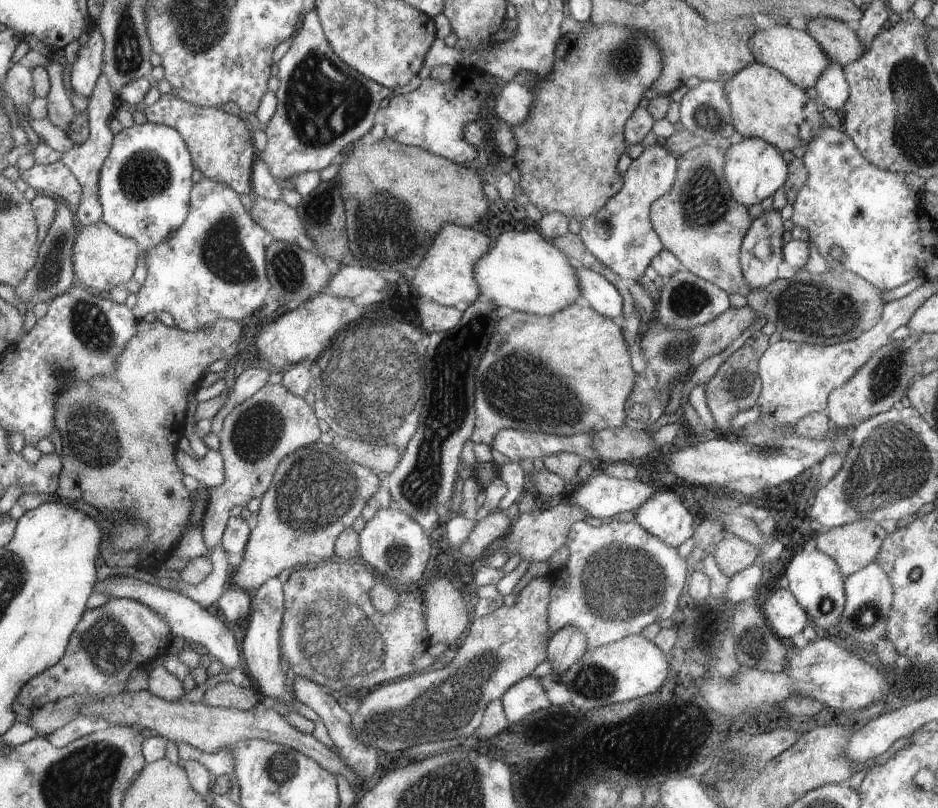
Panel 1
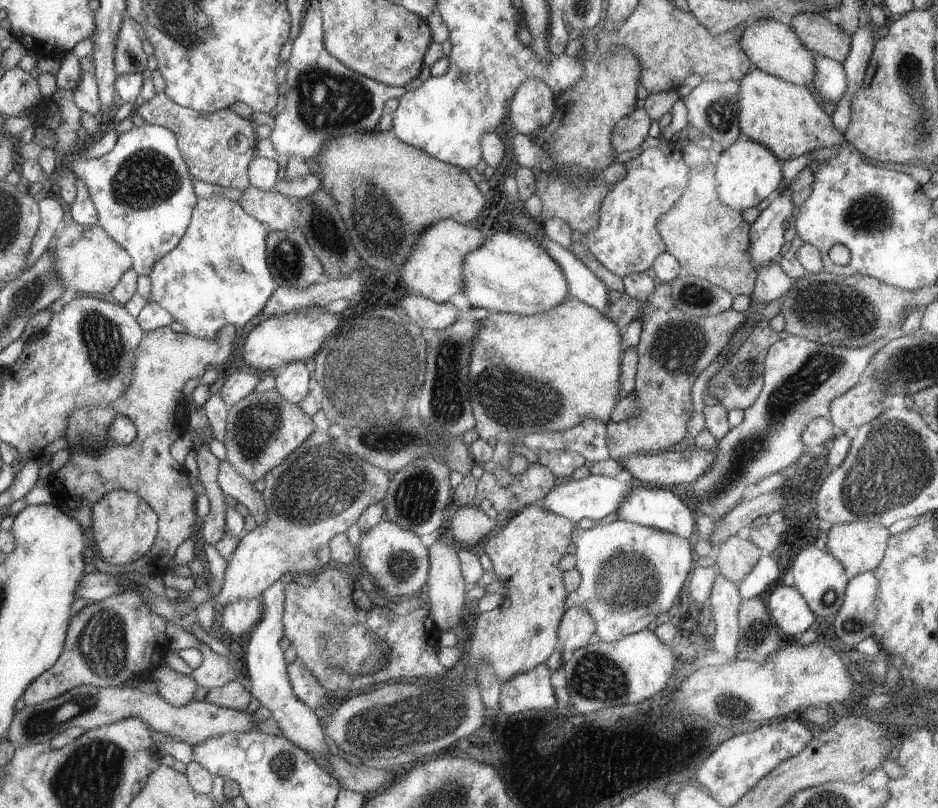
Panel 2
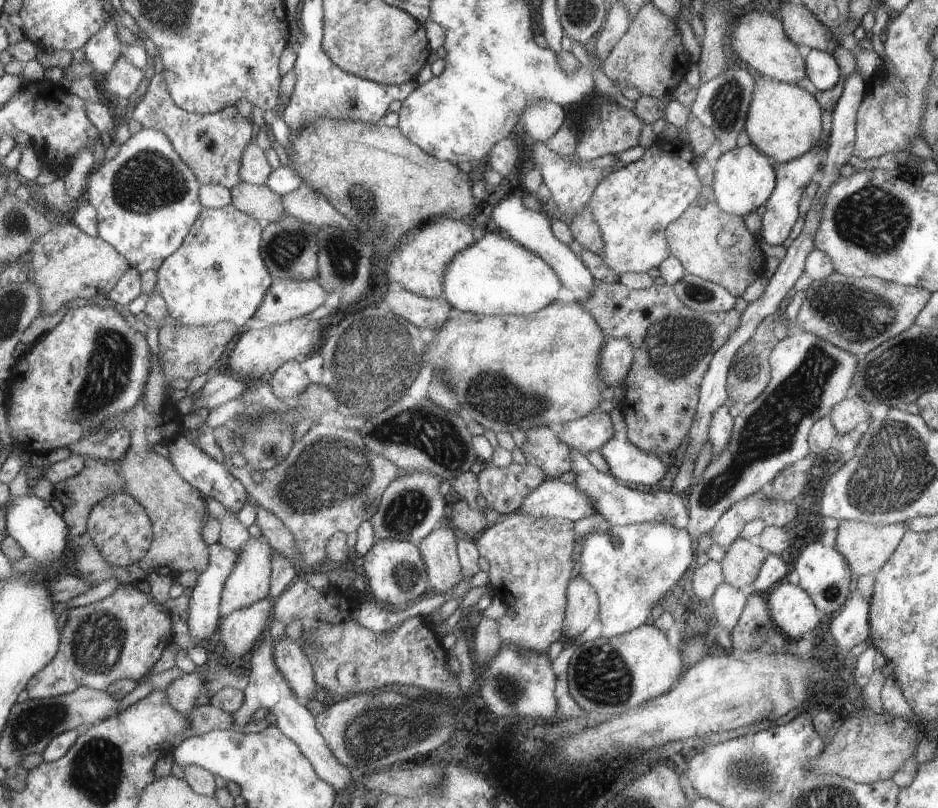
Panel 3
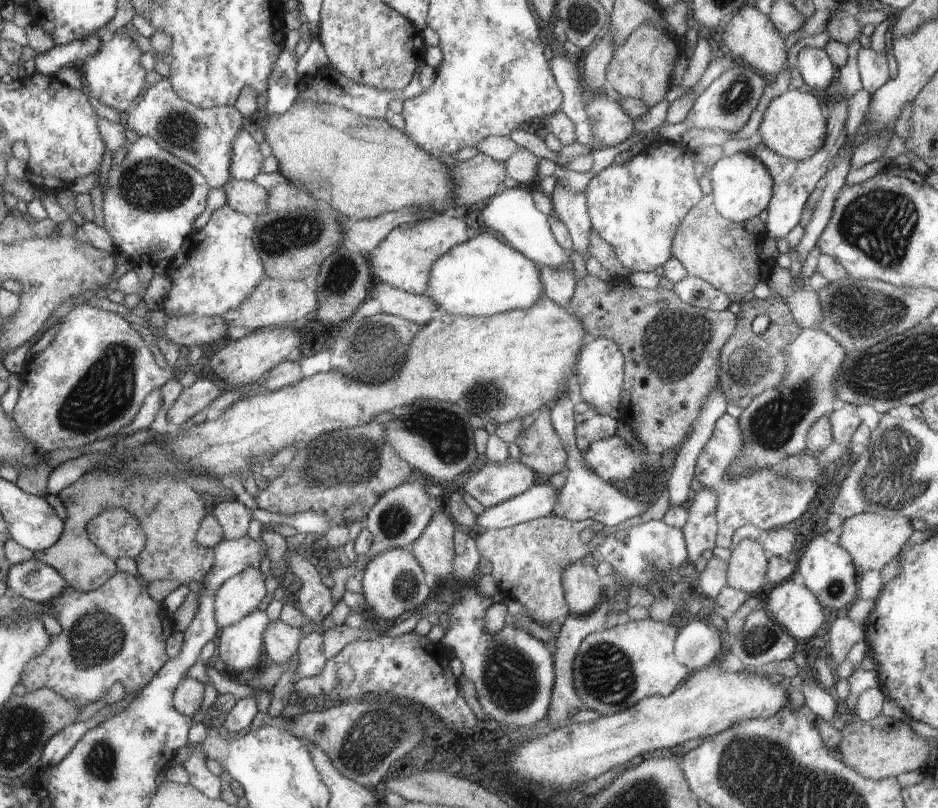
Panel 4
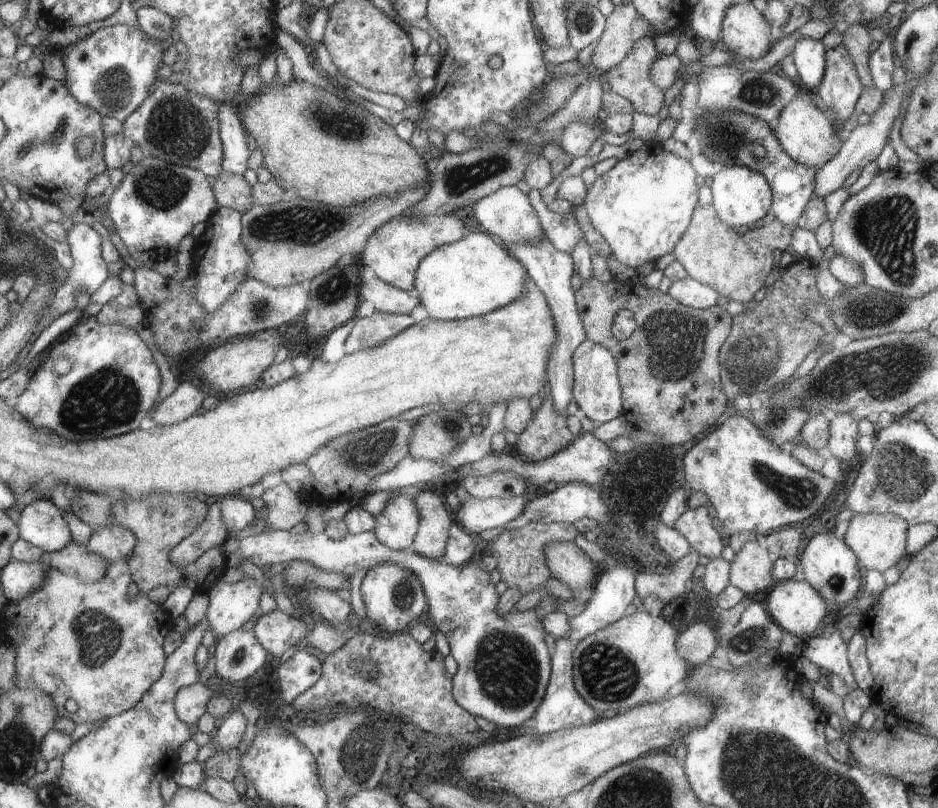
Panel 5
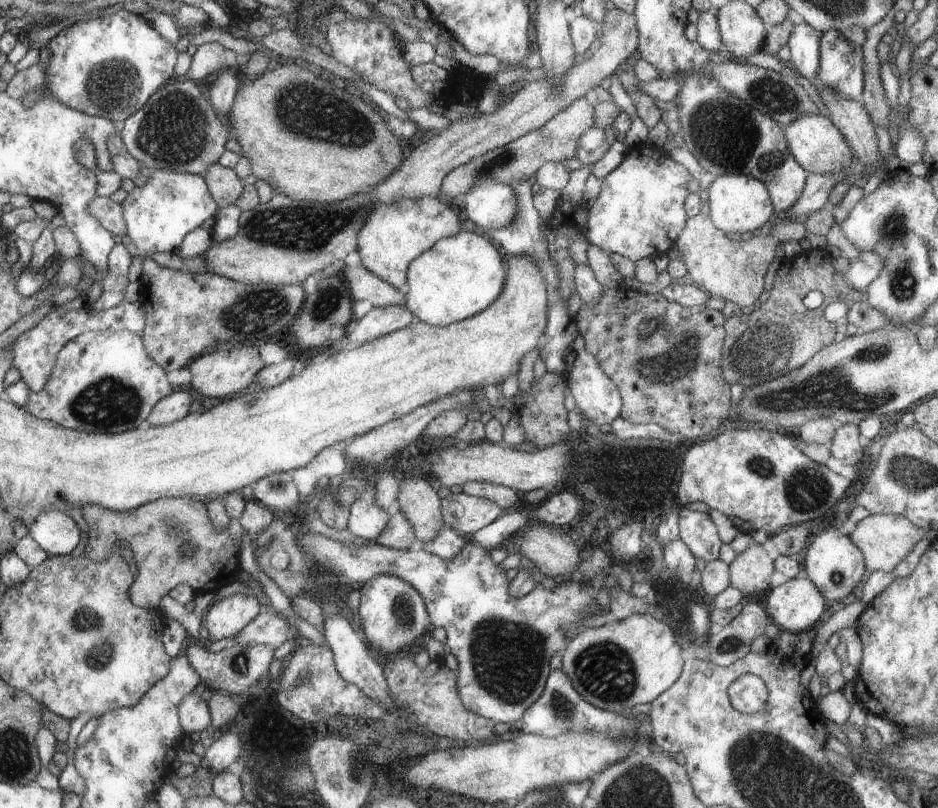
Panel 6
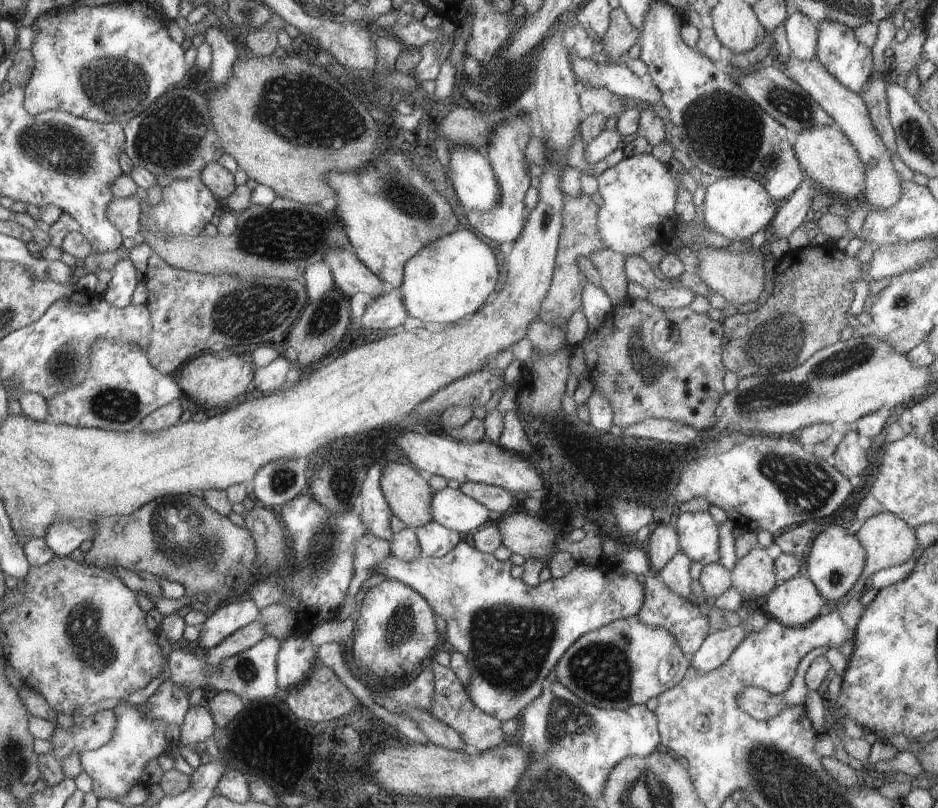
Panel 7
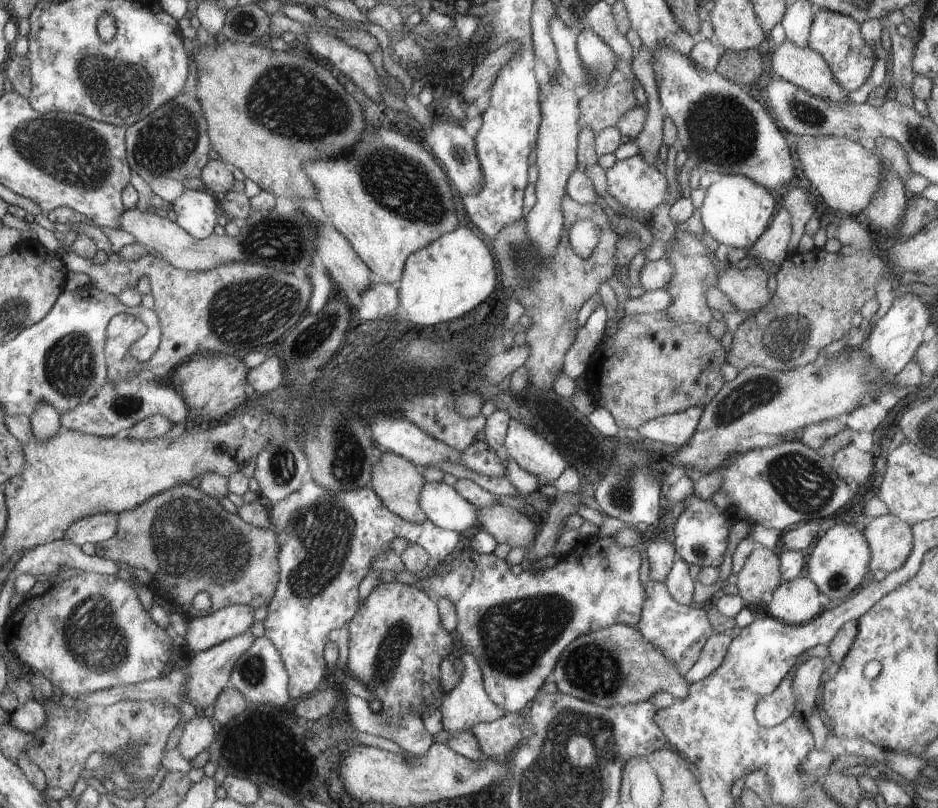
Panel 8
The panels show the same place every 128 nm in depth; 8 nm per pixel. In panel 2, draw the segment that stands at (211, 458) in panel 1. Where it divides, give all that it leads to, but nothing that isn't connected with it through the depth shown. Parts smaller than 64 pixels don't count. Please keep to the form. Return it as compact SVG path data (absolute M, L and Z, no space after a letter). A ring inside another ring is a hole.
M223 460L217 465L217 482L222 493L246 506L257 526L262 526L268 516L266 516L266 506L260 492L256 492L252 482L244 480L244 476L240 476L230 462Z

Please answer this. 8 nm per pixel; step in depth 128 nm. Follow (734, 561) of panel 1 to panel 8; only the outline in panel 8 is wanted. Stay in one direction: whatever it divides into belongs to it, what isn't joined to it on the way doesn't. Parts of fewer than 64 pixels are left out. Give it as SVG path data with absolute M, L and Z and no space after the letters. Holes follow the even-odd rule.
M757 545L737 573L738 595L748 607L760 612L767 598L780 587L780 571L773 550Z

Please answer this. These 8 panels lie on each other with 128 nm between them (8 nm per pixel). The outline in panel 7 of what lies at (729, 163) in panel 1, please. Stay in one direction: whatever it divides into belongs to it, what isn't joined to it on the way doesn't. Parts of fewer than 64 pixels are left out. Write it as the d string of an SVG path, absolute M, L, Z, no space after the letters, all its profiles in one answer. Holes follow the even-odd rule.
M732 176L717 179L706 189L702 205L703 222L713 233L732 241L750 241L752 236L776 218L776 204L768 190L753 177Z

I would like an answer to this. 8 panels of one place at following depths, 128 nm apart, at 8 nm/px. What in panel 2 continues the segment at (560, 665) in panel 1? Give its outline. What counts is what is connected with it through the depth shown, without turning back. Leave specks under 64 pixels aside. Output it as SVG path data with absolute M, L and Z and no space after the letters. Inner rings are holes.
M568 608L562 616L560 630L557 632L560 652L580 650L588 646L590 638L596 632L594 620L584 608Z

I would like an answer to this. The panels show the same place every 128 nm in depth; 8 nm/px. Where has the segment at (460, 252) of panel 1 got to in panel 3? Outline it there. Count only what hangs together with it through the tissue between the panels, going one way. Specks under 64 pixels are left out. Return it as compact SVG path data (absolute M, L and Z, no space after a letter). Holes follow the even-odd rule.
M440 217L430 223L418 226L401 240L396 252L389 254L386 264L386 278L390 284L400 284L405 290L420 297L440 299L445 288L446 271L458 252L476 244L472 228L462 219Z

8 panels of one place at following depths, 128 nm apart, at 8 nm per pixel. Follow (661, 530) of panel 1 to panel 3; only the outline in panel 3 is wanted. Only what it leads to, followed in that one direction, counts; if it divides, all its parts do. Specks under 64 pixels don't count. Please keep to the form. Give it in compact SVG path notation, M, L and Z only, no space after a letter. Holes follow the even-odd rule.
M570 448L572 454L572 472L576 474L575 484L582 488L582 492L590 498L594 504L594 510L597 514L603 516L610 525L634 525L648 522L662 522L662 524L673 525L675 528L687 530L690 520L688 508L680 496L672 491L663 492L655 490L654 492L640 492L629 488L624 482L620 482L612 474L600 472L584 456L580 450Z

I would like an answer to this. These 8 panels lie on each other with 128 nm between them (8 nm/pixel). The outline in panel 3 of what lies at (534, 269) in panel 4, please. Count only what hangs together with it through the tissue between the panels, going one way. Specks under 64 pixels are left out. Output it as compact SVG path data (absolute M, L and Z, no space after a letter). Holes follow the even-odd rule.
M492 228L492 234L486 230L486 236L481 236L476 244L454 256L453 262L449 264L449 270L446 271L443 294L447 304L465 313L485 316L528 315L558 301L562 286L561 278L557 276L548 261L537 253L530 252L528 248L523 248L522 244L502 238L500 234L494 234Z

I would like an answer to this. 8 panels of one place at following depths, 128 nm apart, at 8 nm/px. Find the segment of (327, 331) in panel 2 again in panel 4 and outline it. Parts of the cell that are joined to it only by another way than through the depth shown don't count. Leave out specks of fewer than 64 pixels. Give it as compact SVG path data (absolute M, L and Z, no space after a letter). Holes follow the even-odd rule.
M278 327L276 330L262 332L262 329L259 329L248 336L229 341L212 358L204 358L204 362L210 365L210 370L218 376L222 386L232 390L243 390L245 384L252 384L262 374L280 364L280 360L286 359L298 344L300 344L300 336L292 330L282 330L282 327Z

